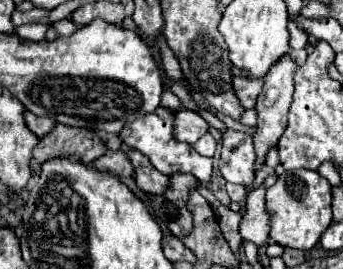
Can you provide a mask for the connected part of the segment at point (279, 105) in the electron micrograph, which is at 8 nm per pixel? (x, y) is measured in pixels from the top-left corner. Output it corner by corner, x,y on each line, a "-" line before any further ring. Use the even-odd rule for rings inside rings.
285,54
283,58
279,58
279,62
275,62
275,66
271,66
267,78
265,78
265,86
263,86
263,92
259,94
257,98
257,112
259,112
259,120
257,120
257,134
255,134
255,152
257,152
257,168
261,168
265,156
267,156
267,150
271,146
277,144
277,140
281,138
285,126
287,126
287,112
289,112
289,106
291,106
291,100
293,100
293,76
295,76
295,70
299,66
295,64
295,60
291,60
289,54

